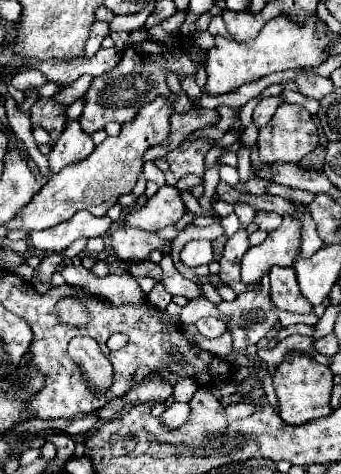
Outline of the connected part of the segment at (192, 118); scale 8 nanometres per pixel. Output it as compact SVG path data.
M192 108L184 114L174 114L170 138L166 138L160 146L152 146L152 150L148 150L148 154L144 158L156 160L160 156L166 156L174 148L178 148L186 138L190 138L196 130L214 126L218 122L218 118L220 118L218 110L196 110L196 108Z

